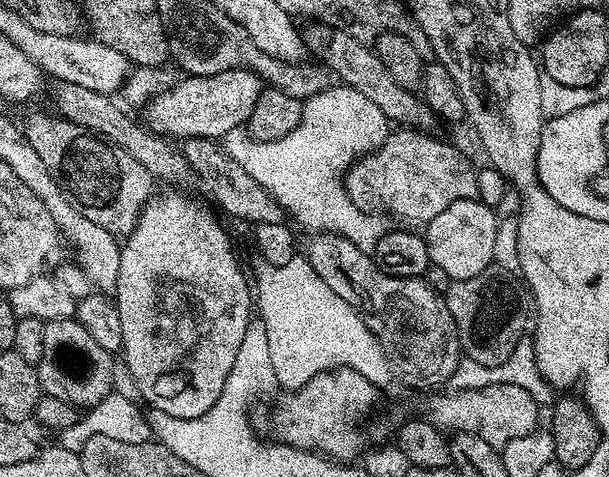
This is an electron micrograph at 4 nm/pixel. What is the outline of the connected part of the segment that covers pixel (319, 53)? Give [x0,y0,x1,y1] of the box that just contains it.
[302,21,437,129]

